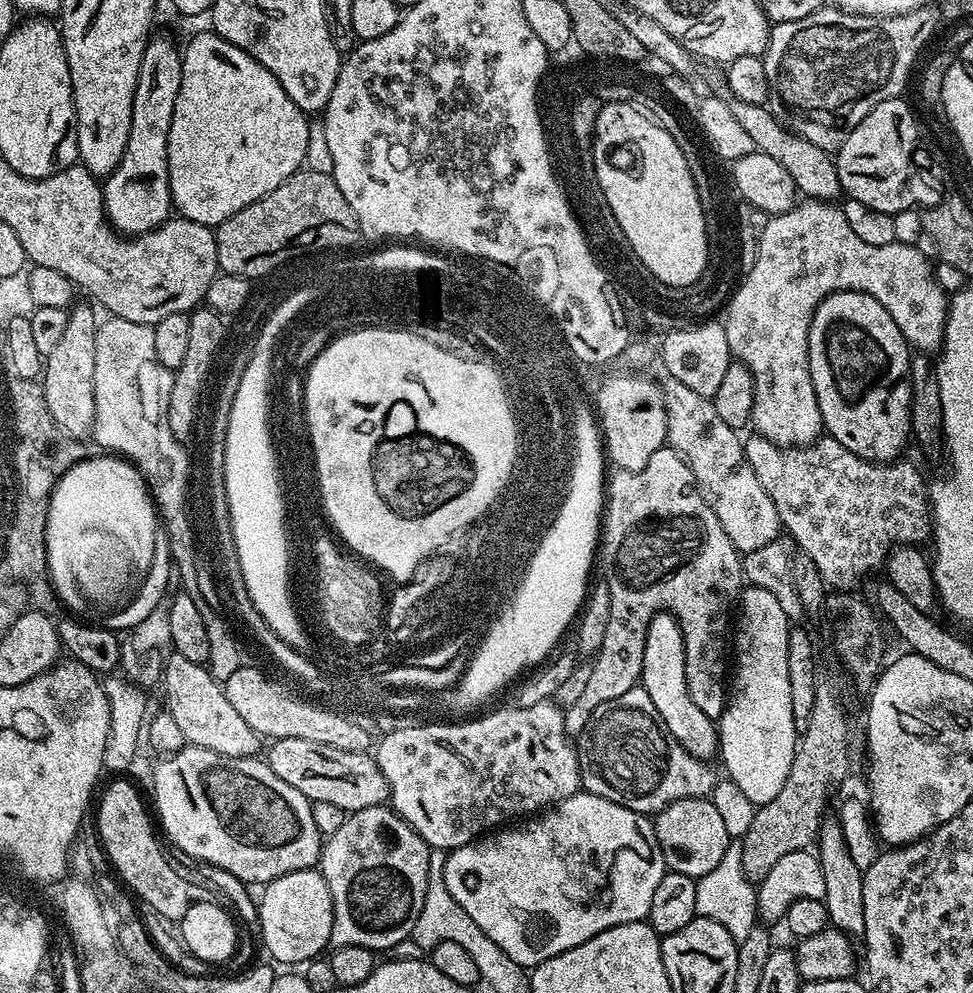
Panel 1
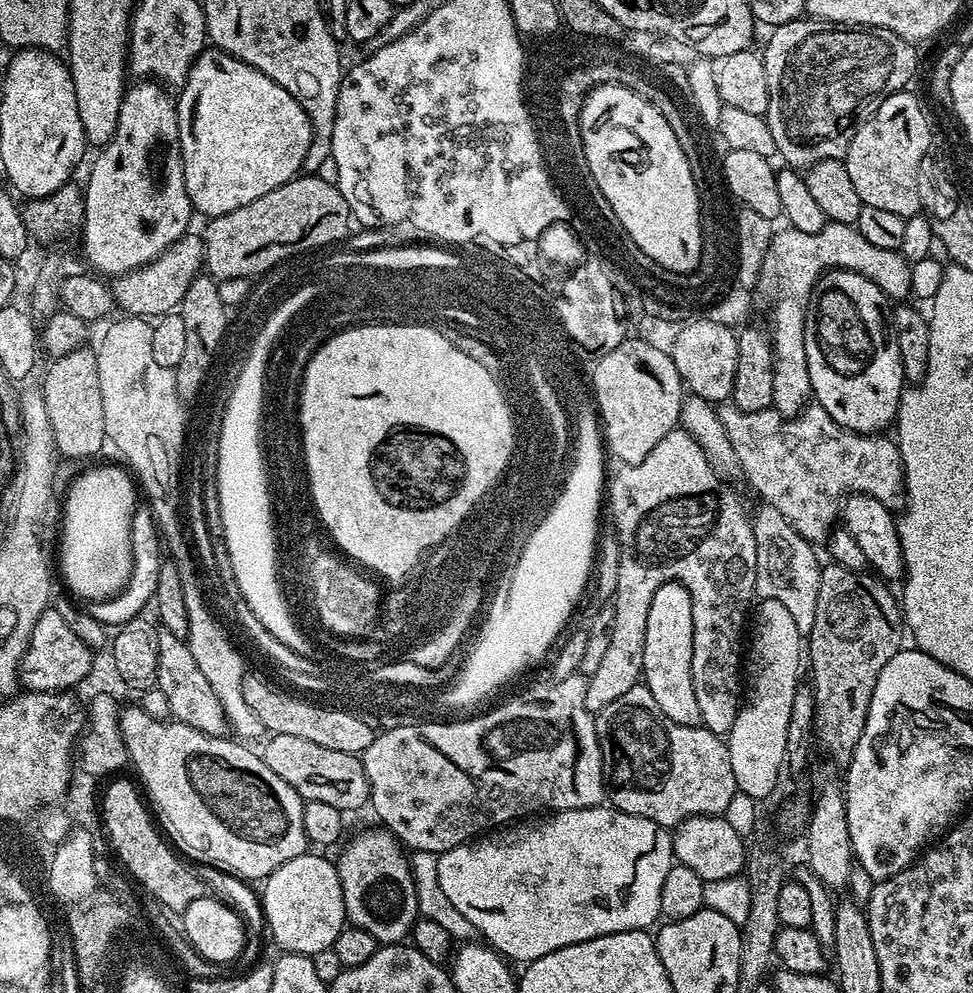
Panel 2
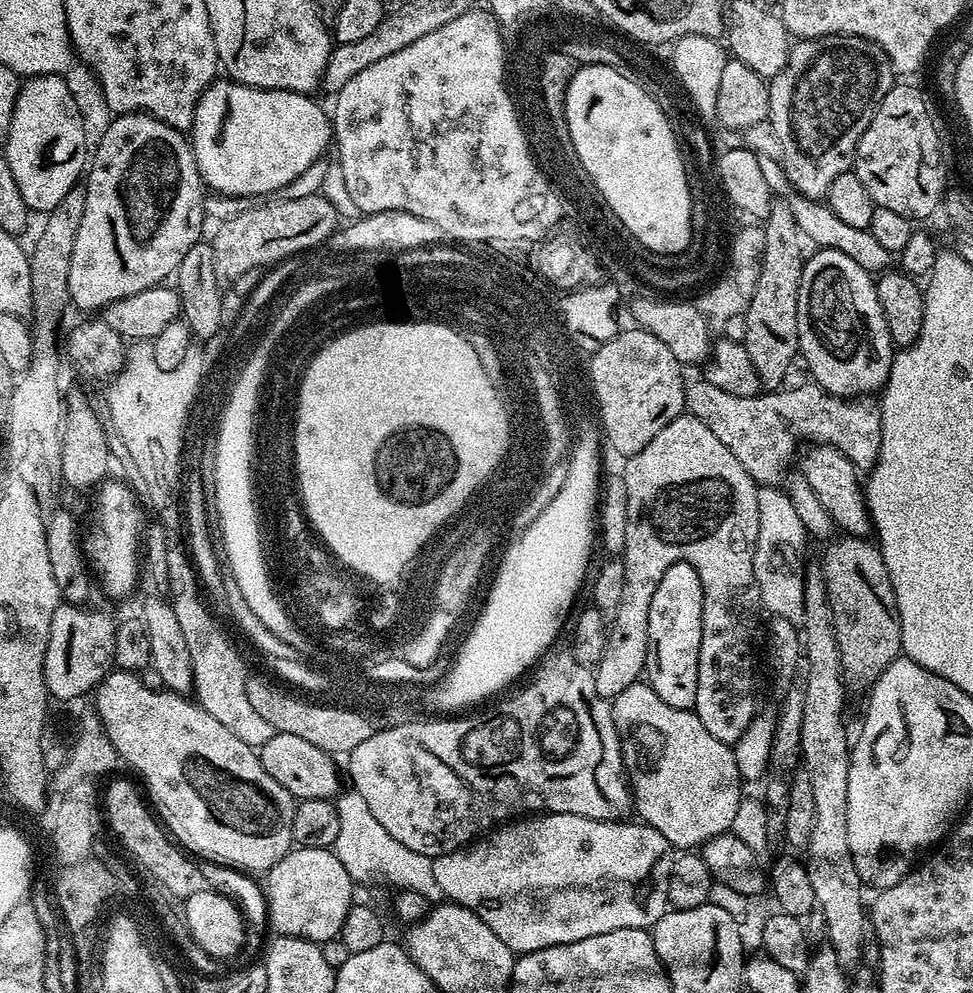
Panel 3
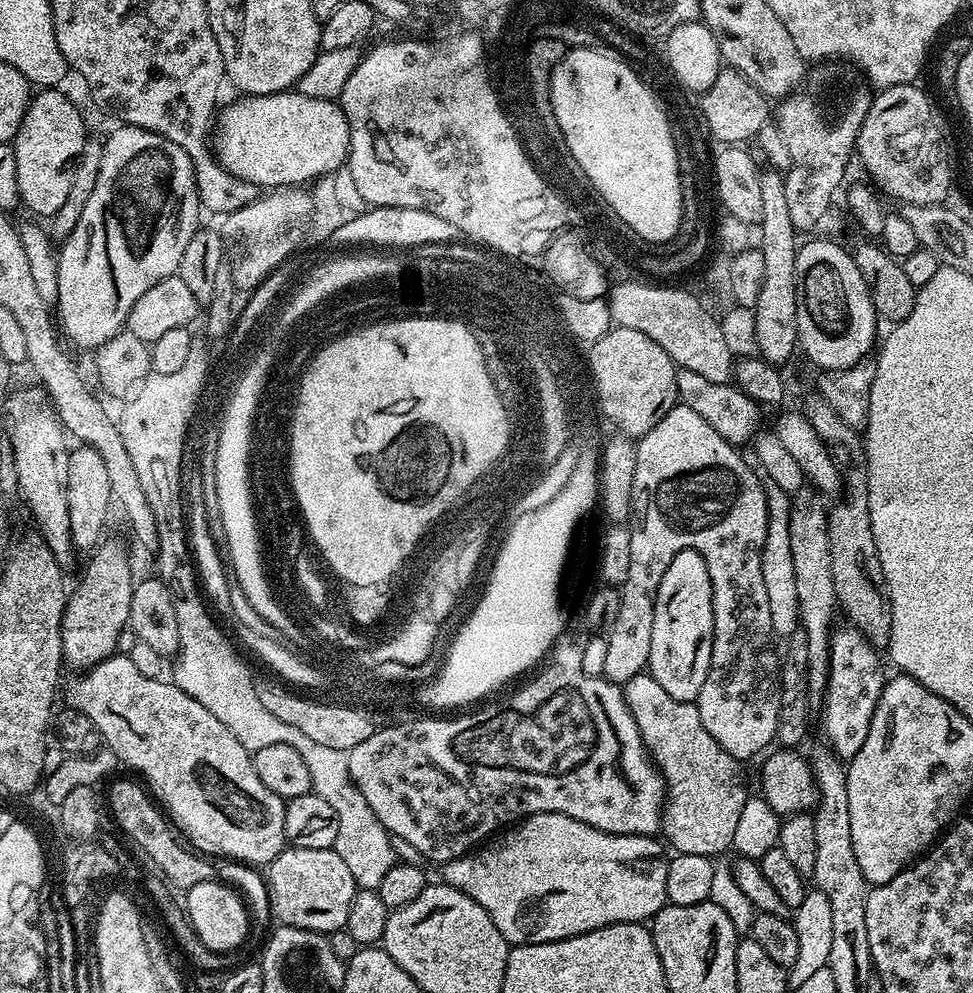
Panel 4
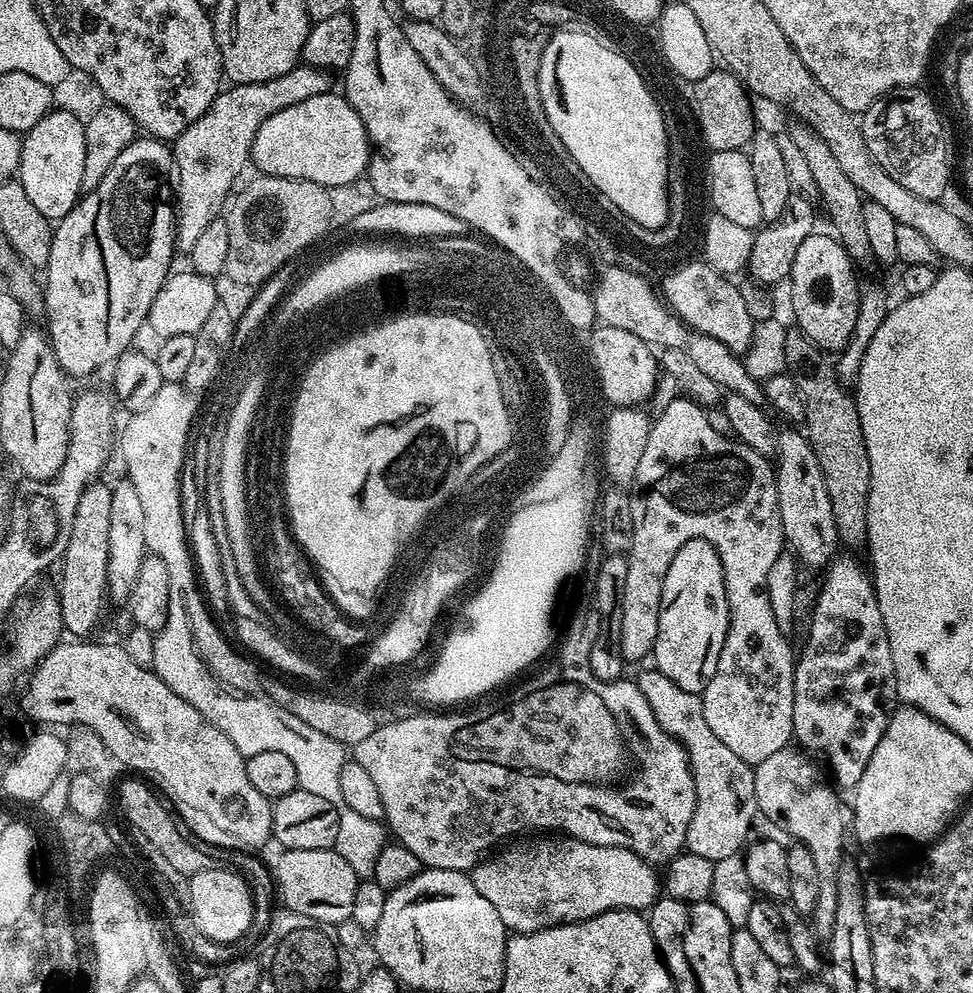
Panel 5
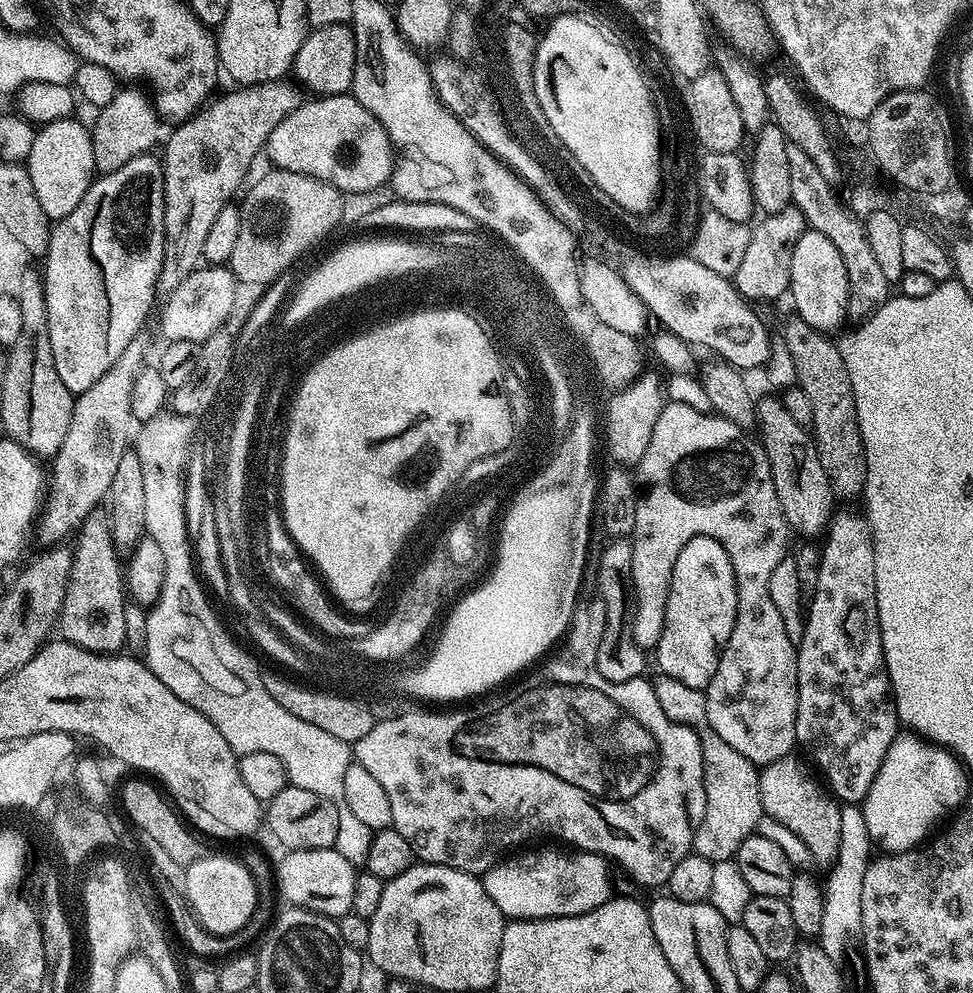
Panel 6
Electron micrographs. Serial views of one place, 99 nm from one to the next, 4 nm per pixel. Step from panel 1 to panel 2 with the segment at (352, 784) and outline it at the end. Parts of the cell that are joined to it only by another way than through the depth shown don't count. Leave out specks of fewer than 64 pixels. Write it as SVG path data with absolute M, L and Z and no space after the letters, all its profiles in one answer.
M294 734L269 735L268 745L262 748L266 766L296 791L303 800L327 802L330 806L338 806L341 812L351 814L355 808L369 803L368 779L363 759L359 755L342 750L326 750L326 746L318 746L318 742L306 742L306 738L294 738Z

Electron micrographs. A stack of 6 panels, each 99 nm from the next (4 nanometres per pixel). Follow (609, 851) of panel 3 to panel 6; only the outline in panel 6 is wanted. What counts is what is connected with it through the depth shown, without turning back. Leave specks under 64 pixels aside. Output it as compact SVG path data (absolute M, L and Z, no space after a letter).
M552 846L541 847L544 848L541 852L524 850L509 855L483 873L486 893L509 921L577 916L613 899L612 880L608 877L610 864L603 856L579 850L569 851L569 856L559 856L548 847Z

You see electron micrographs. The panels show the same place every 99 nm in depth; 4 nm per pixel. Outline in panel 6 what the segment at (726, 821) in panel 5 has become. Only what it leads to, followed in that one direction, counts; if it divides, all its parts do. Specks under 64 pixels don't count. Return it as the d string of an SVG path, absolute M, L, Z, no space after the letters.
M663 674L657 677L652 680L652 689L654 694L658 694L658 702L666 713L666 718L693 728L698 734L704 755L706 810L702 814L702 822L696 827L696 837L692 843L695 855L711 860L713 864L731 860L745 838L759 829L765 815L759 794L760 772L757 765L742 758L734 746L714 734L706 718L706 698L701 689L685 686L683 682L678 682L678 678Z

